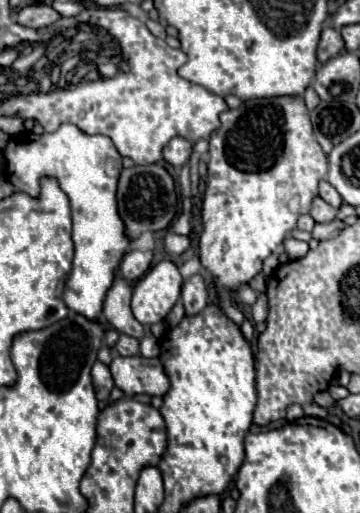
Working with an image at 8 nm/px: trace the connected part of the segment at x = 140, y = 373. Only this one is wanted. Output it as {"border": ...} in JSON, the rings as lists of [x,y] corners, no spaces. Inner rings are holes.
{"border":[[[142,355],[136,357],[116,357],[110,365],[116,387],[120,387],[126,395],[146,393],[164,397],[170,389],[170,379],[160,363],[160,359],[146,359]]]}

